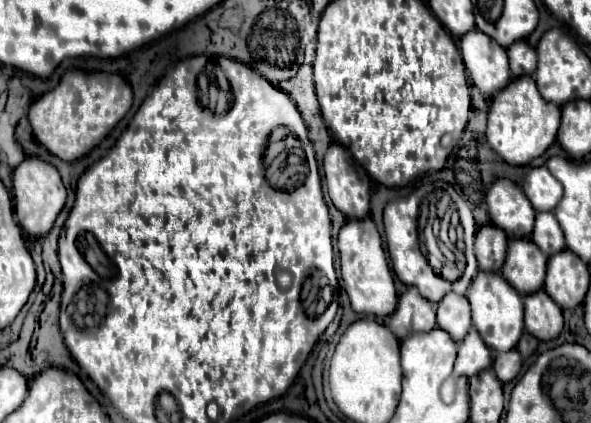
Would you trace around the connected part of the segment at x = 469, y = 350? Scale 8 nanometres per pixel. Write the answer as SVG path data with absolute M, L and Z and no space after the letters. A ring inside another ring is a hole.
M470 328L468 336L462 340L462 344L458 344L458 358L456 358L454 372L470 378L490 366L492 366L490 348L486 348L486 344L482 344L482 338L478 336L478 332L474 332L474 328Z

